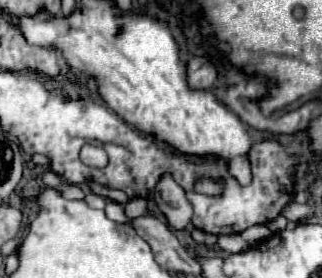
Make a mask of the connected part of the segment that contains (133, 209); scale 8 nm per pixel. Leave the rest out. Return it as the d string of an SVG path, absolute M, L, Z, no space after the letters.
M132 199L132 201L128 201L128 203L124 205L124 209L126 209L126 215L130 215L130 217L140 217L140 215L146 213L146 205L148 205L146 199Z

